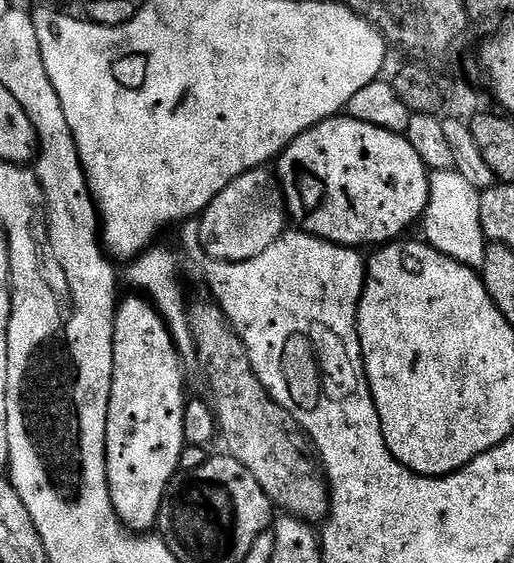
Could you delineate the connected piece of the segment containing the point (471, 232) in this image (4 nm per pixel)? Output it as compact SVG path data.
M456 169L451 171L430 171L429 200L423 216L425 223L424 242L439 253L459 261L463 265L479 269L483 265L487 240L483 233L483 221L479 221L481 192L466 181Z

